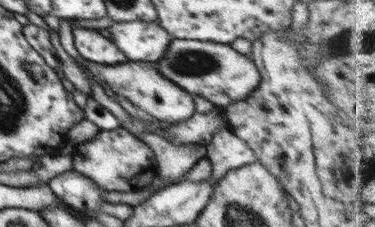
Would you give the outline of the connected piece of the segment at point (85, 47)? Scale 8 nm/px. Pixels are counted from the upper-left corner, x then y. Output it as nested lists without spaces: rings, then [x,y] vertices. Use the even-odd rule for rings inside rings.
[[[73,28],[75,48],[90,62],[100,65],[115,66],[128,61],[123,52],[109,38],[91,28]]]

